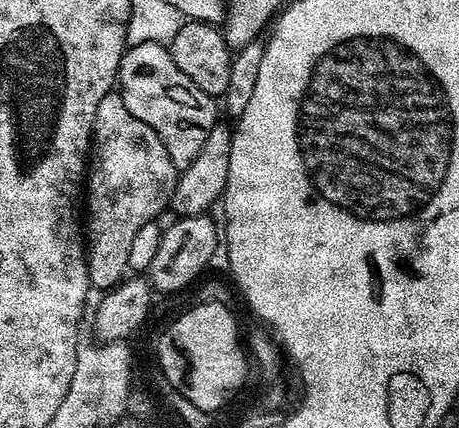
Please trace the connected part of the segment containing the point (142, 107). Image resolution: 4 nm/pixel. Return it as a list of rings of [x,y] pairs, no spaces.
[[[142,42],[124,49],[118,91],[126,102],[126,110],[130,110],[134,118],[146,122],[146,126],[162,138],[162,146],[166,146],[166,154],[170,154],[170,162],[174,162],[178,170],[190,166],[190,162],[198,158],[198,150],[202,150],[206,138],[210,138],[210,130],[218,123],[217,101],[198,90],[198,86],[174,66],[171,51],[162,44]]]

